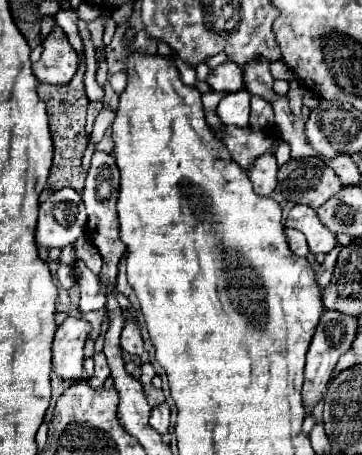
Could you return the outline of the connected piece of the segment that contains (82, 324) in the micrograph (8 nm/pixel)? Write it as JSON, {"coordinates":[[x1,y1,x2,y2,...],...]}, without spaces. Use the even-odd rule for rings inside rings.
{"coordinates":[[66,317,56,329,52,343,52,365,54,371,64,379,78,379,82,375,84,343,90,339,92,325,82,317]]}

